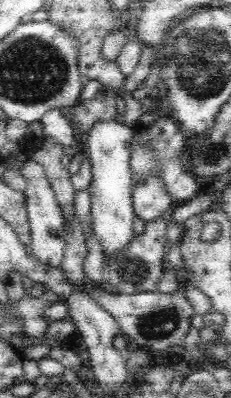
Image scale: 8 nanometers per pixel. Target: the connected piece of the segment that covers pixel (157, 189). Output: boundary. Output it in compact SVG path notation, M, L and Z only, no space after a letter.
M146 178L132 189L132 204L135 215L146 222L167 215L172 199L157 178Z

